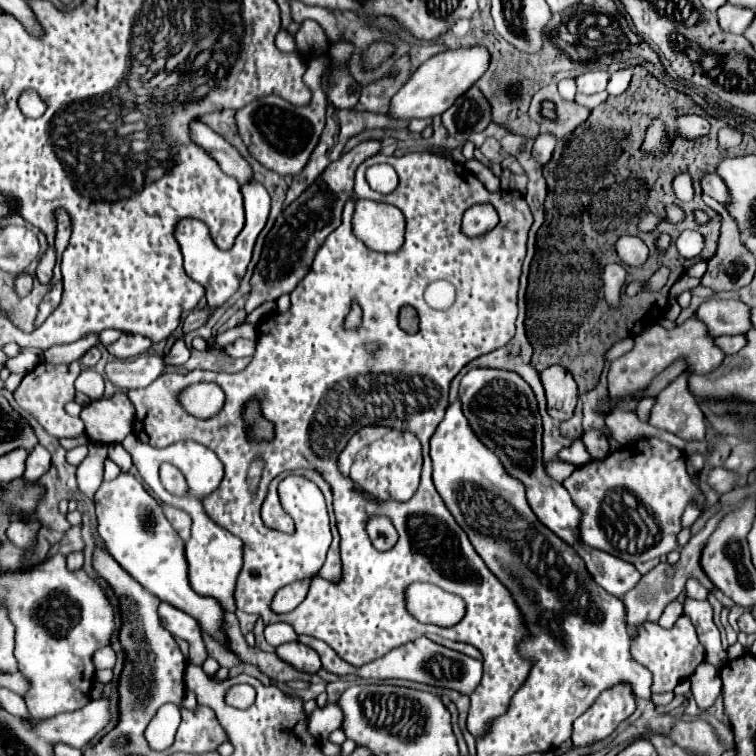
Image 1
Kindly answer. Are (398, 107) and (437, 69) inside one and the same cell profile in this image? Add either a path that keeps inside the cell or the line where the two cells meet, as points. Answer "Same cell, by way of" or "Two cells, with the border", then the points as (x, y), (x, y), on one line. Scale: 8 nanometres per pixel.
Same cell, by way of (425, 88)

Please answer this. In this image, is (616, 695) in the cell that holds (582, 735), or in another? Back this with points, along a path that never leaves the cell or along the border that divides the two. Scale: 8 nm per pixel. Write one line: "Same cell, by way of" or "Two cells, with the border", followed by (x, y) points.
Same cell, by way of (598, 731)

